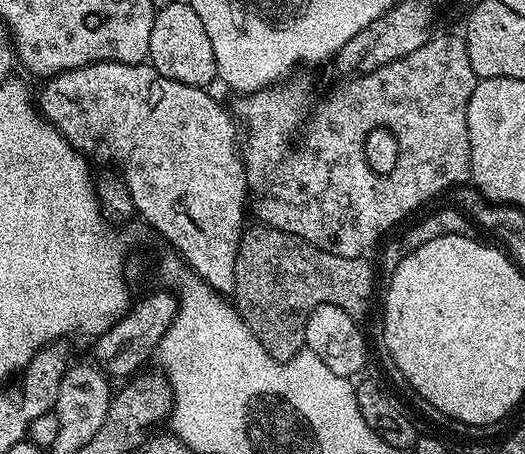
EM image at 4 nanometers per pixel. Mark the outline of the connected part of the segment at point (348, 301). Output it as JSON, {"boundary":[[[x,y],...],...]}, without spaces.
{"boundary":[[[255,223],[252,229],[251,226],[244,228],[239,238],[239,250],[233,258],[233,305],[243,322],[251,328],[261,347],[265,347],[267,354],[278,361],[288,361],[304,352],[307,320],[319,305],[336,305],[350,317],[363,319],[371,305],[371,296],[375,293],[375,269],[367,260],[366,256],[333,255],[297,235],[289,235],[285,231],[274,229],[272,225]]]}

